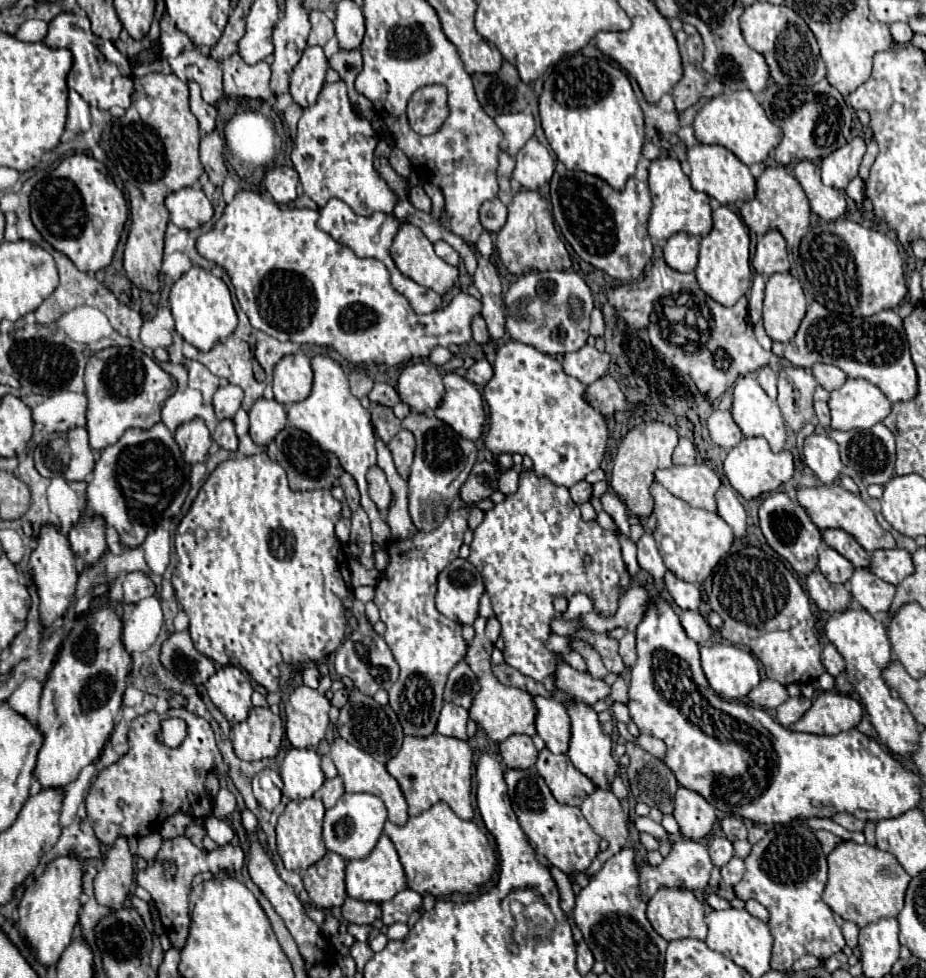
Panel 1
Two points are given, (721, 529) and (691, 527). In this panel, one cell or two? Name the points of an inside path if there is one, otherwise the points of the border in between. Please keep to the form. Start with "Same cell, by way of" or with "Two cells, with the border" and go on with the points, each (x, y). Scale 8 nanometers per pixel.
Same cell, by way of (706, 531)

